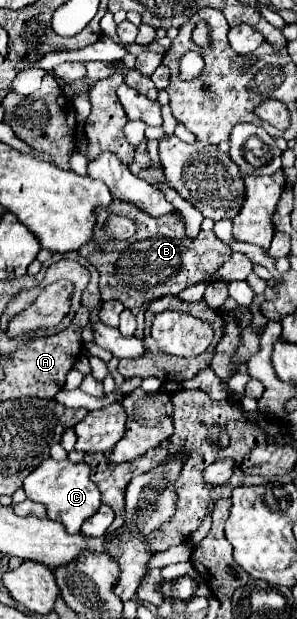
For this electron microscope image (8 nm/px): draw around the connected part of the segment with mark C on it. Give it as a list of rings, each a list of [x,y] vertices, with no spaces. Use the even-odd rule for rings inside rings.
[[[53,458],[45,460],[45,464],[41,464],[41,468],[35,468],[27,478],[25,478],[25,494],[29,500],[39,502],[45,506],[47,516],[51,520],[57,520],[65,526],[65,530],[69,534],[77,534],[81,530],[81,524],[91,518],[97,508],[101,506],[101,494],[99,488],[91,482],[89,478],[89,466],[85,462],[73,464],[69,460],[57,462]]]

